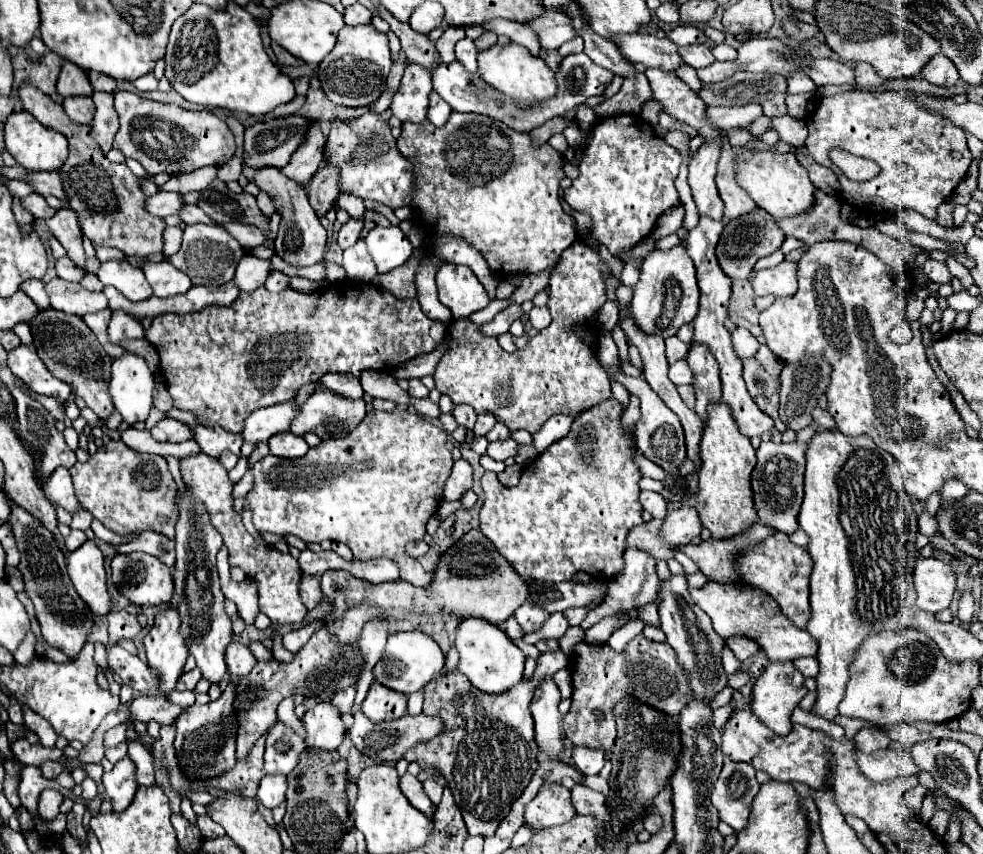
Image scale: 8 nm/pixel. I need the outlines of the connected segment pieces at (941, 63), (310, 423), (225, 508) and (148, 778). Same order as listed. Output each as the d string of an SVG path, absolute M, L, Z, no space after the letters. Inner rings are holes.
M944 54L934 56L922 70L922 76L940 88L954 88L960 82L960 74L958 68L954 66L954 62L950 62L950 58L946 58Z
M316 390L298 410L290 432L302 436L314 432L320 440L344 438L362 422L364 400L346 400L330 390Z
M198 452L180 458L180 472L184 484L192 490L192 498L200 500L206 506L212 526L222 534L224 544L228 546L230 552L230 566L240 566L250 578L258 582L260 612L264 612L272 620L272 624L302 622L308 610L298 596L298 584L302 578L298 562L290 554L280 554L274 546L266 542L256 542L252 534L246 532L242 518L232 510L232 482L228 480L226 468L222 468L218 460L206 458L206 454Z
M130 742L128 744L128 756L136 766L136 780L138 784L144 786L154 786L156 778L154 778L154 760L150 756L150 752L138 744L138 742Z

